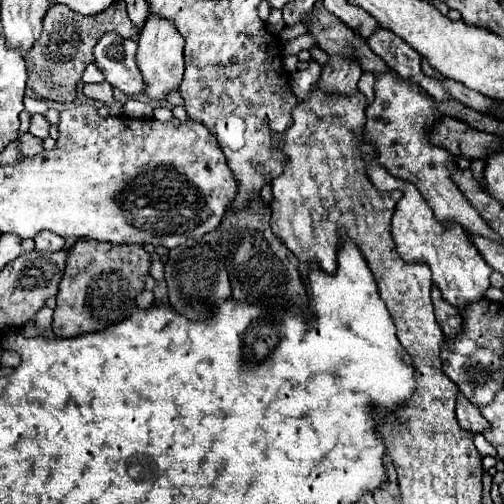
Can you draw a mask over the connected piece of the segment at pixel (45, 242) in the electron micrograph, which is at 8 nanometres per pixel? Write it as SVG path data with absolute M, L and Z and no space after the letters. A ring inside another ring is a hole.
M52 232L36 234L34 242L36 242L36 250L54 252L54 250L62 250L64 248L64 238L60 238L58 234L52 234Z

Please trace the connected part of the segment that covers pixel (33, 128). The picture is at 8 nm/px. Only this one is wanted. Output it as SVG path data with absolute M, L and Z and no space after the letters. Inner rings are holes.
M34 114L32 116L32 124L30 124L30 130L28 130L32 136L38 136L38 138L46 138L48 132L50 132L50 122L42 116L42 114Z

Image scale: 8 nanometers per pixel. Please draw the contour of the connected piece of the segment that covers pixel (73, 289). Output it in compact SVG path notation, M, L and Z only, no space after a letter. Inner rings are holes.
M78 240L74 244L56 296L58 304L54 308L52 330L58 338L104 330L138 310L136 296L144 290L144 280L150 270L150 254L138 244L132 244L132 258L126 258L126 254L128 246L114 246L110 242Z

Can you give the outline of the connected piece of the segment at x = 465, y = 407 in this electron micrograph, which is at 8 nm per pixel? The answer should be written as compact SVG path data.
M462 392L456 396L456 416L464 430L470 432L484 432L488 428L488 420L480 414L480 410L466 398L462 398Z

